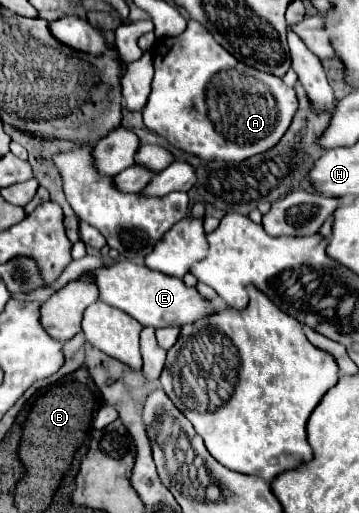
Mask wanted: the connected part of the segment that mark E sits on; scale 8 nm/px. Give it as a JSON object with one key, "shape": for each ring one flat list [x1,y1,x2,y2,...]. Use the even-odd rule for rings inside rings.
{"shape":[[129,261,115,263,95,271,95,281,99,287,99,299,111,307,117,307,131,317,135,317,143,327,183,327,187,323,195,323,203,315,211,315,219,311,213,303,199,295,195,287,187,287,183,279,167,277,159,271,151,271,145,265,135,265]]}

